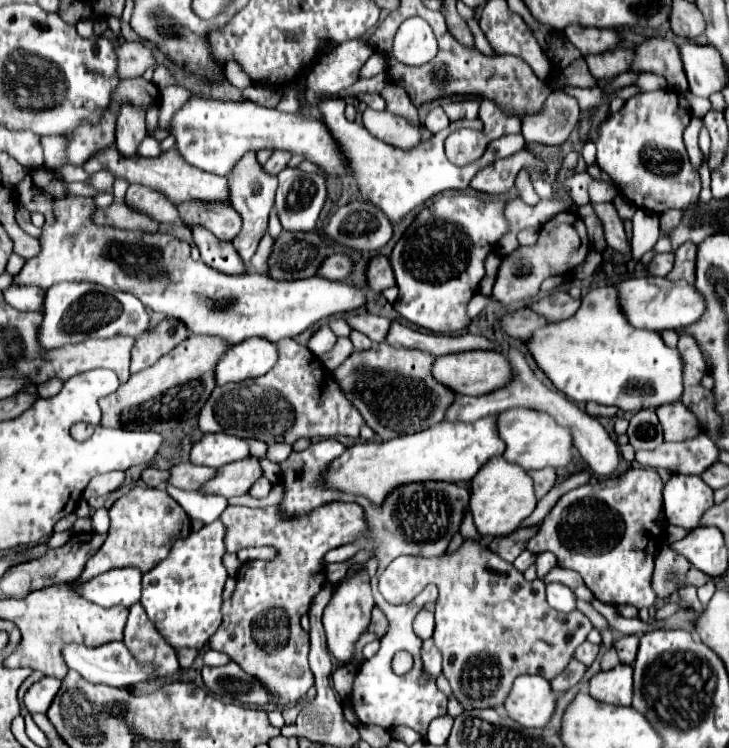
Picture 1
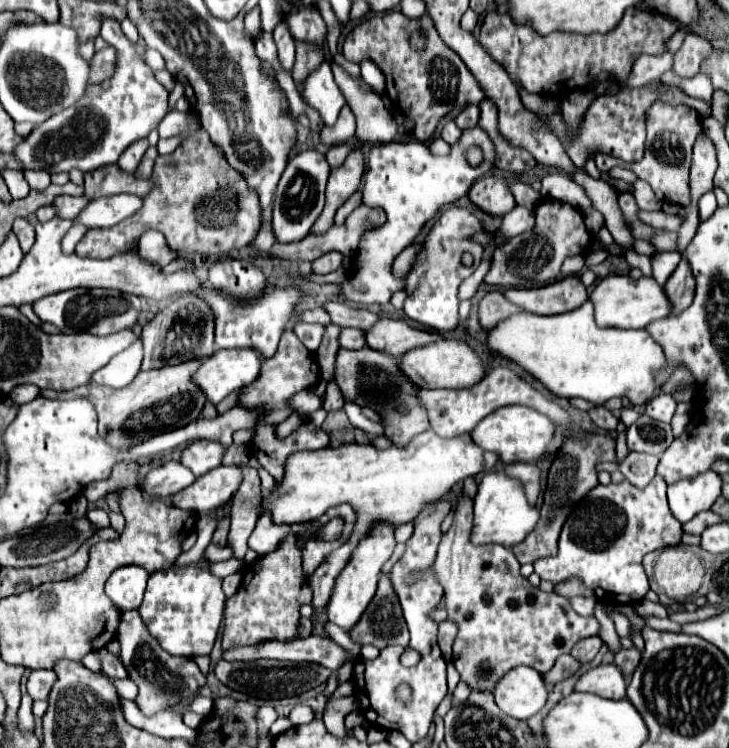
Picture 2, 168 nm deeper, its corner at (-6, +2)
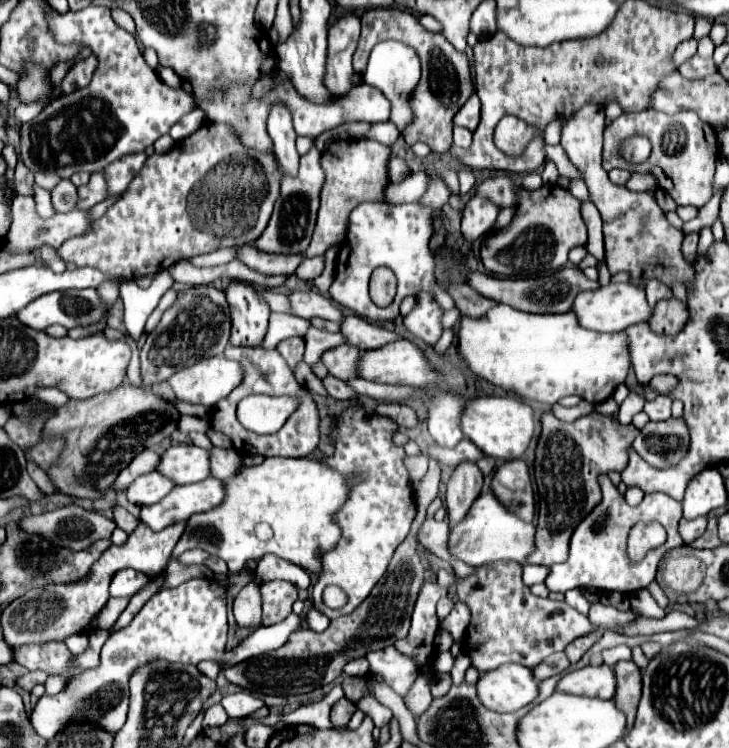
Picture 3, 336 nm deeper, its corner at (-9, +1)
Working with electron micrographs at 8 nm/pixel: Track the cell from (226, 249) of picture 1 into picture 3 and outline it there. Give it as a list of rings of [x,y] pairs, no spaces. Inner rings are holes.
[[[229,281],[225,297],[231,311],[231,343],[233,345],[259,345],[267,333],[269,305],[259,295],[257,287],[245,281]]]

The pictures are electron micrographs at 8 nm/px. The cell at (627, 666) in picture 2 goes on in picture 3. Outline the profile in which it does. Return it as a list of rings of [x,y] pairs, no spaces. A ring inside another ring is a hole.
[[[619,661],[615,665],[615,677],[617,677],[617,693],[613,701],[627,715],[627,729],[631,729],[637,703],[641,697],[641,669],[633,661]]]

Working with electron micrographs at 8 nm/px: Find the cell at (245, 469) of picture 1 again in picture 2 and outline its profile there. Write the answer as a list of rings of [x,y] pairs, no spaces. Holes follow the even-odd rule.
[[[218,466],[212,472],[196,478],[188,488],[172,496],[172,506],[194,512],[210,512],[212,508],[222,508],[234,498],[242,482],[242,472],[238,466]]]

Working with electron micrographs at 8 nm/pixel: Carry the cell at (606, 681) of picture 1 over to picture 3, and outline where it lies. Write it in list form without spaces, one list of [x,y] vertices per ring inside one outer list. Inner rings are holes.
[[[599,665],[599,667],[583,667],[577,671],[567,673],[559,685],[557,691],[571,693],[571,695],[587,695],[587,697],[599,697],[599,699],[613,699],[617,689],[613,667]]]

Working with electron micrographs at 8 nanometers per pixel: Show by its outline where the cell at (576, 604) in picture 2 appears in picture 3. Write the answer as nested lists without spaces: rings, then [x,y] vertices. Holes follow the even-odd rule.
[[[595,601],[591,603],[591,609],[589,609],[589,619],[595,627],[601,627],[601,629],[609,629],[609,627],[615,627],[615,625],[625,625],[629,621],[635,619],[635,615],[631,611],[617,611],[613,607],[607,607],[603,605],[601,601]]]

